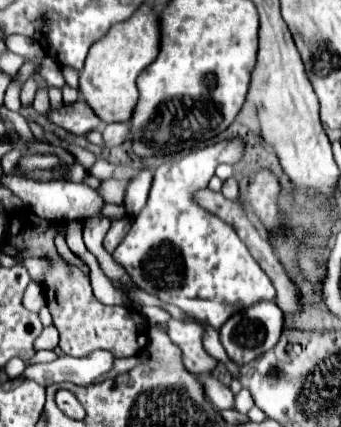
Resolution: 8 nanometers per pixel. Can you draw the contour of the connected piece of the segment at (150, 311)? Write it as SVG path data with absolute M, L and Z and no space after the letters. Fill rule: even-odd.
M144 307L142 315L150 323L166 323L166 321L170 321L170 313L166 313L164 309L158 309L158 307Z

